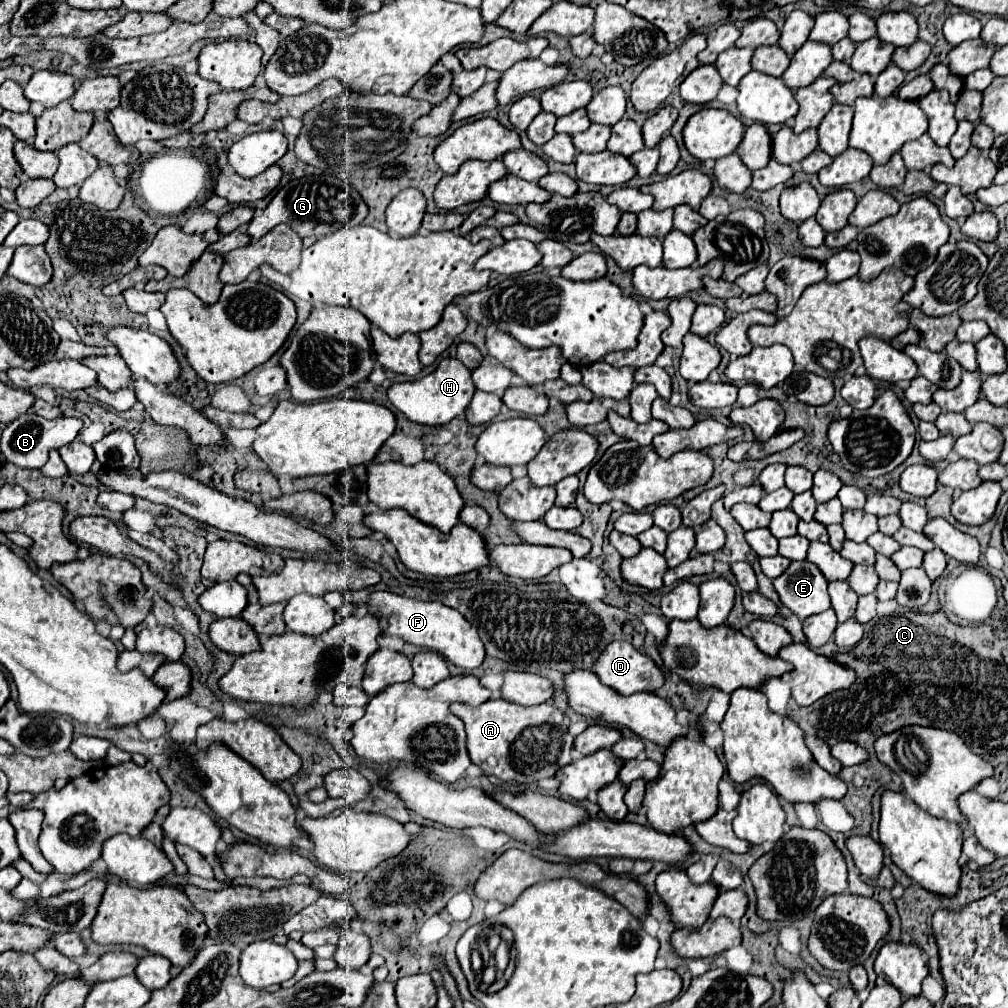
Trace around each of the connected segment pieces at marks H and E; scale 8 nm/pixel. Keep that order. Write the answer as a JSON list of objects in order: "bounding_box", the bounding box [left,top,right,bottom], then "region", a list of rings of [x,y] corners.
[{"bounding_box":[388,359,476,427],"region":[[[442,359],[434,373],[424,375],[422,379],[416,379],[416,381],[394,383],[388,389],[388,399],[410,421],[436,427],[436,425],[444,425],[444,423],[452,421],[454,417],[462,415],[466,411],[474,391],[476,391],[476,387],[472,383],[470,371],[458,359]]]},{"bounding_box":[774,559,830,619],"region":[[[808,559],[792,561],[788,571],[774,579],[774,589],[778,591],[782,603],[800,619],[822,613],[830,607],[828,581],[824,581],[820,569],[816,569],[816,565]]]}]

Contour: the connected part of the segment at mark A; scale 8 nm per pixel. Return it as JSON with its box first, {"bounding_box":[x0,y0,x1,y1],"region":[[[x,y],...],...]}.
{"bounding_box":[450,699,574,785],"region":[[[488,699],[478,707],[452,703],[450,711],[464,721],[470,759],[474,765],[482,767],[488,777],[500,781],[516,779],[518,783],[530,785],[536,779],[552,777],[556,769],[572,761],[570,749],[574,737],[562,725],[562,713],[556,713],[550,703],[522,707],[504,699]]]}

